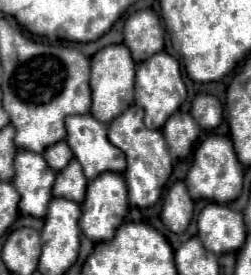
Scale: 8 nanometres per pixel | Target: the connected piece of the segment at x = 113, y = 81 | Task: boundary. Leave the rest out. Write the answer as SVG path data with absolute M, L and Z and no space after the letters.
M111 44L103 50L99 50L91 58L91 96L93 106L91 114L99 120L109 124L115 116L119 116L123 110L127 110L133 104L133 84L135 84L135 62L129 54L129 48L125 44Z

